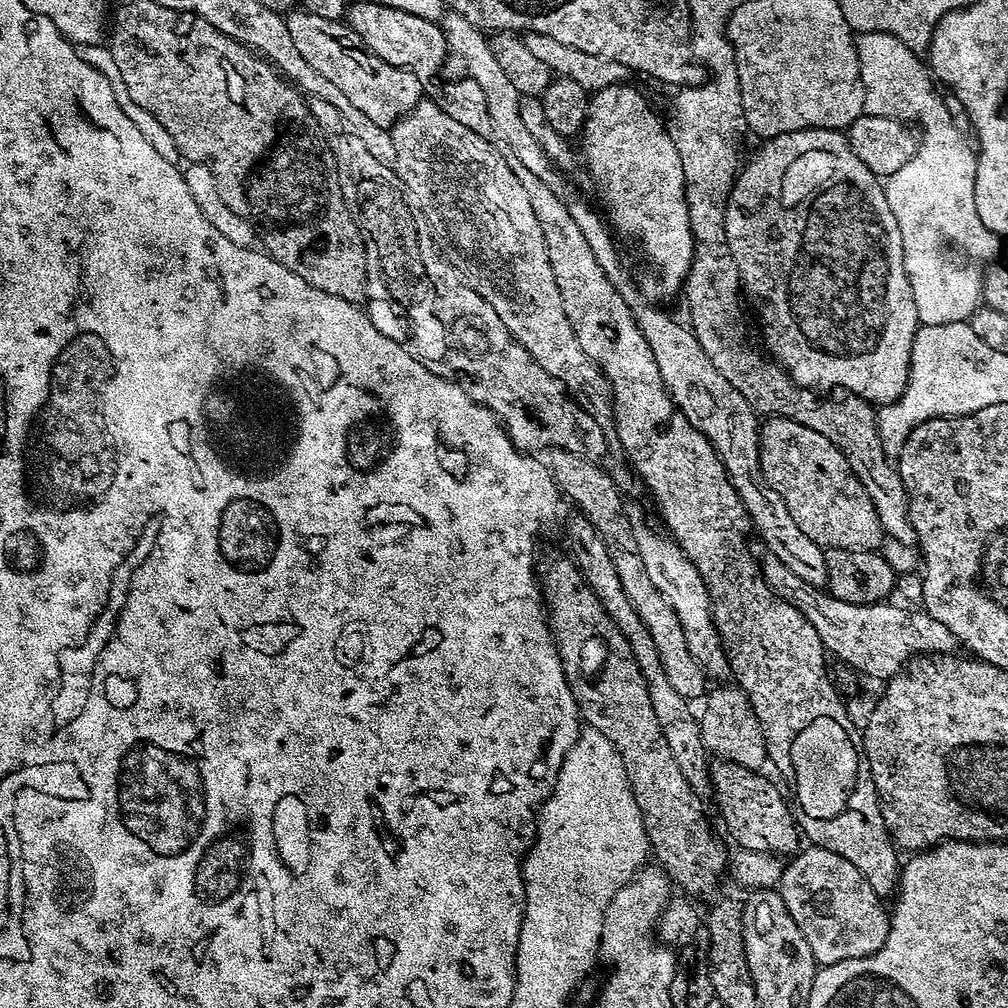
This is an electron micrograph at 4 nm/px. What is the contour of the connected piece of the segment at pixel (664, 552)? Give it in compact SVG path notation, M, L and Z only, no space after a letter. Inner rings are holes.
M627 505L624 508L624 517L628 520L630 530L634 534L634 542L638 546L638 554L646 570L646 578L650 578L654 590L662 594L662 598L678 618L690 654L700 663L700 667L709 677L724 675L727 677L730 672L728 659L724 647L720 644L720 635L716 632L712 621L712 603L704 579L700 577L690 558L686 558L686 554L677 546L676 541L659 527L656 529L638 505Z

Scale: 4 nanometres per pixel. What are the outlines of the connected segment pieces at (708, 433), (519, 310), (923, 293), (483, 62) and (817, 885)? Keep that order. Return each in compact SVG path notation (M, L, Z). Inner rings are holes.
M576 196L567 197L564 205L566 210L570 210L570 218L574 218L574 223L582 229L582 235L586 237L590 250L594 250L594 258L598 261L598 266L602 266L602 274L610 278L618 294L632 308L632 316L642 330L646 342L650 342L654 362L658 362L658 374L662 374L662 382L668 387L672 401L680 413L712 443L714 450L719 454L722 466L742 506L752 519L755 535L760 535L761 542L768 547L767 551L775 556L778 562L794 570L794 574L798 574L802 582L812 584L815 588L824 588L828 583L825 549L821 548L818 542L814 542L814 538L802 534L798 522L790 518L790 510L786 510L782 494L778 494L778 490L769 486L760 469L761 417L750 406L750 402L746 402L746 398L742 398L742 394L738 394L738 390L734 390L734 386L730 386L730 382L726 382L726 378L718 374L718 366L714 366L714 362L706 358L706 350L702 350L698 338L687 323L679 324L662 309L648 304L652 302L642 302L639 287L620 265L620 254L612 241L613 233L609 225L601 217L600 221L588 209L587 204Z
M421 99L414 110L407 112L401 120L396 121L392 125L390 131L392 133L392 141L394 142L394 154L396 155L394 165L396 172L400 175L400 181L404 183L405 193L410 197L415 211L419 213L426 227L432 232L432 238L435 240L436 247L442 253L444 259L459 272L460 277L486 303L494 306L494 314L498 314L498 318L502 318L502 322L512 338L517 340L530 353L532 360L538 362L538 366L542 366L542 370L546 370L546 374L550 374L556 379L557 384L567 389L571 399L578 405L579 411L595 427L600 428L604 432L604 439L608 441L609 453L619 453L620 439L616 433L616 419L612 416L612 387L610 382L604 377L604 371L588 357L586 350L582 350L582 346L578 346L578 338L570 326L570 318L566 318L566 310L562 307L562 294L558 294L558 282L554 282L554 270L550 270L550 254L546 250L546 238L542 236L542 226L538 226L538 218L534 214L534 206L530 206L530 194L526 194L526 186L522 186L522 182L518 182L514 170L510 170L510 166L506 166L502 154L493 144L486 138L474 134L474 130L462 126L462 122L454 122L454 118L450 118L450 114L446 114L436 105L435 99Z
M862 32L856 36L856 49L858 50L858 62L860 63L862 86L864 87L865 113L869 116L889 116L895 120L905 122L917 120L917 122L920 123L920 128L918 127L918 147L914 158L910 158L910 162L906 162L906 166L902 166L902 170L894 170L894 174L883 181L886 202L890 202L890 210L894 214L894 218L898 218L898 230L902 230L902 246L904 247L906 274L910 278L910 290L914 290L914 306L918 306L918 318L920 319L920 323L921 325L942 326L943 324L962 324L971 321L972 316L982 307L982 301L984 299L982 272L981 269L978 270L976 268L960 268L960 260L956 257L956 252L952 248L957 248L962 255L969 256L972 260L988 260L987 262L992 262L999 257L996 255L999 254L1000 244L1002 244L1001 237L997 236L995 232L991 232L990 229L984 225L976 209L975 182L976 161L978 159L977 149L973 147L973 145L972 148L968 145L967 138L960 133L959 126L952 121L951 110L944 105L943 98L932 89L934 77L931 71L926 67L925 61L921 59L917 53L910 50L910 46L906 46L901 40L894 38L894 34L886 34L885 32Z
M451 10L445 11L442 17L442 27L449 53L453 57L460 56L465 70L468 71L465 72L467 79L478 82L482 95L486 97L486 110L490 114L490 122L494 122L494 130L506 141L506 146L510 146L510 150L514 150L514 158L522 161L522 166L526 166L526 170L530 170L530 174L534 174L534 178L538 178L543 184L550 186L550 190L554 190L554 194L558 194L562 198L567 197L568 184L564 181L563 174L560 173L563 171L553 164L552 159L542 150L542 146L534 138L534 134L530 134L530 130L526 130L520 110L520 92L514 90L510 77L502 71L502 66L495 60L489 37L481 29L475 28L466 18L462 18L462 14Z
M809 845L791 857L781 869L778 891L790 916L798 923L802 936L809 943L817 965L826 966L847 958L869 956L880 950L889 936L891 915L883 899L875 893L866 876L849 859L824 847Z

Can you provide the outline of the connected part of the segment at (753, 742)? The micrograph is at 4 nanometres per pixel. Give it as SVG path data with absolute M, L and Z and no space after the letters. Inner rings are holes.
M739 686L732 688L716 688L707 693L708 705L704 713L699 713L700 741L713 757L729 764L737 764L753 770L763 769L766 764L768 748L764 745L762 732L758 726L758 718ZM716 755L716 756L715 756Z

